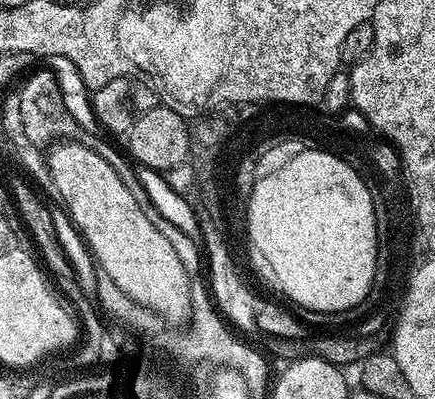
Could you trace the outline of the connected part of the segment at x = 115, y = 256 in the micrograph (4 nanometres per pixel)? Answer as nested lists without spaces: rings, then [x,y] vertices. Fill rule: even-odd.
[[[76,140],[57,141],[60,143],[46,154],[56,194],[71,218],[71,225],[77,231],[80,229],[79,237],[87,243],[99,269],[114,280],[128,297],[129,303],[137,304],[150,312],[157,310],[160,314],[173,314],[176,320],[183,319],[189,307],[189,299],[194,293],[193,279],[186,272],[178,252],[174,252],[171,237],[167,233],[164,235],[152,223],[153,219],[142,212],[142,208],[138,208],[134,196],[130,196],[130,188],[122,184],[118,172],[114,172],[114,168],[110,168],[110,164],[106,164],[106,160],[98,156],[98,152],[94,152],[83,141],[72,141]]]

